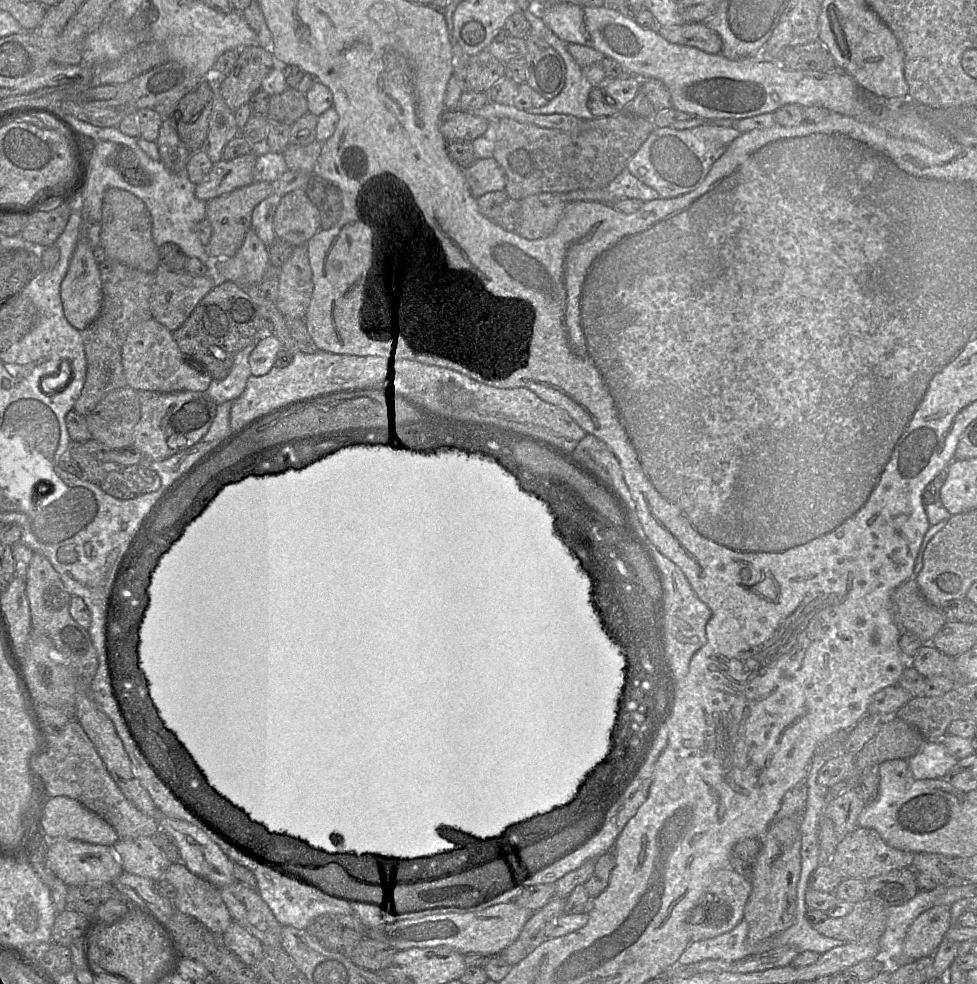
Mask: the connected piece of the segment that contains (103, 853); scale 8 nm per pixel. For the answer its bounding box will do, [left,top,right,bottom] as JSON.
[46,840,123,886]

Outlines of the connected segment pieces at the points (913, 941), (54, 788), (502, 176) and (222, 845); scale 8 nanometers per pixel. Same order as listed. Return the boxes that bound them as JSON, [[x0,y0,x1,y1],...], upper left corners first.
[[901,905,952,963],[31,720,160,839],[462,158,506,199],[207,834,354,930]]

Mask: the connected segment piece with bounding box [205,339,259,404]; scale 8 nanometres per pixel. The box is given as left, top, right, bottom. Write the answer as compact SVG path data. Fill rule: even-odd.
M259 339L253 341L236 354L231 370L224 378L212 379L205 392L217 404L234 401L245 389L251 376L249 356L258 342Z

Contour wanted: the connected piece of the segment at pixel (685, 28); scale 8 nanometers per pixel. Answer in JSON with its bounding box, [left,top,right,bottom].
[657,23,722,54]

